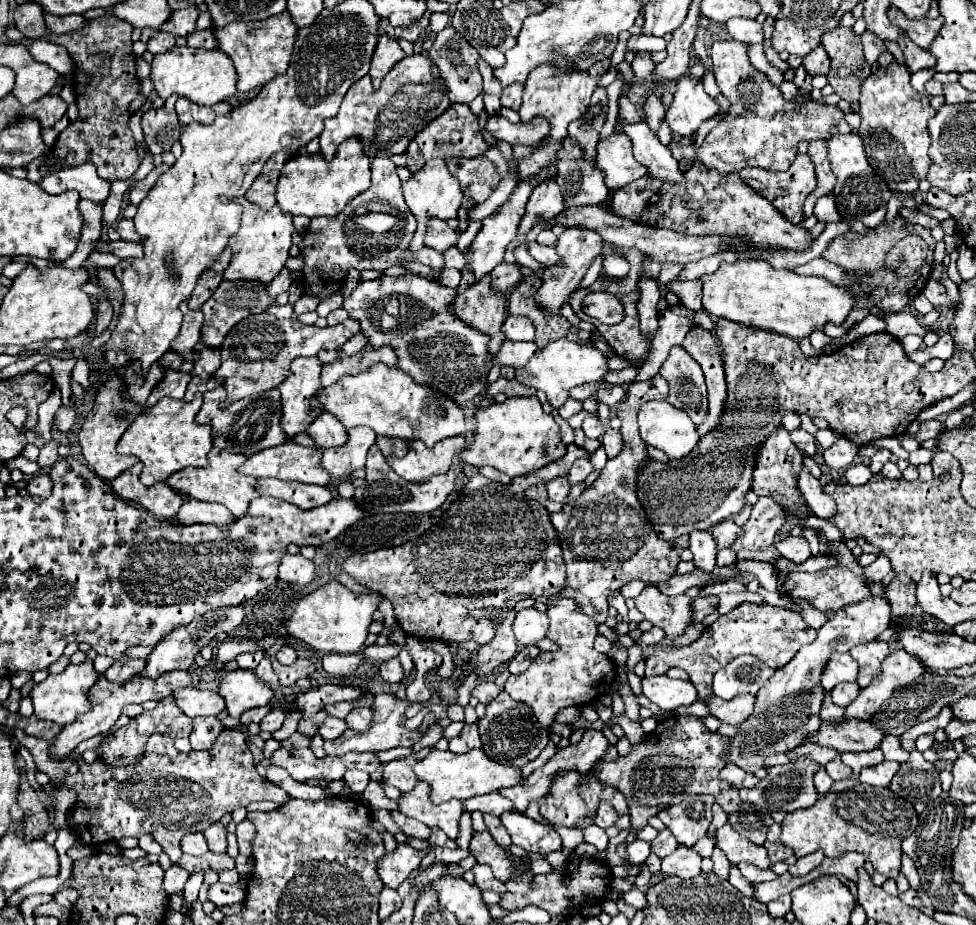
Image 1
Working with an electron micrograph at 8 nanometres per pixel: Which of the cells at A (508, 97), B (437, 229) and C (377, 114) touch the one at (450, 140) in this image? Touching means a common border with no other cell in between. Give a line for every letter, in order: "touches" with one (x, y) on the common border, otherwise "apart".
A: apart
B: apart
C: touches (425, 126)

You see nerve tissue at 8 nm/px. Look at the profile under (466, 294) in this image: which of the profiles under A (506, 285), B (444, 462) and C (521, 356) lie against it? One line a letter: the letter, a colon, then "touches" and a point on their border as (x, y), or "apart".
A: touches (492, 289)
B: apart
C: touches (498, 351)

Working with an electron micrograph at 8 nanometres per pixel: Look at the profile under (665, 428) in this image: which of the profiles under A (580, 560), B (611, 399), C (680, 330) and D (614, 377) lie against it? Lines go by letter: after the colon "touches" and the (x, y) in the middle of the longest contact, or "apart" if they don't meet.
A: touches (638, 423)
B: apart
C: apart
D: apart

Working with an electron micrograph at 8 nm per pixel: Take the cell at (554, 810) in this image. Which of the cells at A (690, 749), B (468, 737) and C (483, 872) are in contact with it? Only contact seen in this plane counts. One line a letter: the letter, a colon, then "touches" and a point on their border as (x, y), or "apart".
A: touches (612, 786)
B: apart
C: apart

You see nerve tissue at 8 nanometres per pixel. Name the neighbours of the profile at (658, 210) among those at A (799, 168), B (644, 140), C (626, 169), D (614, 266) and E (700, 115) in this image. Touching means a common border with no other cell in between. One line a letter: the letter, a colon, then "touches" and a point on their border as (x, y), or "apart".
A: touches (767, 200)
B: touches (673, 182)
C: apart
D: apart
E: apart

